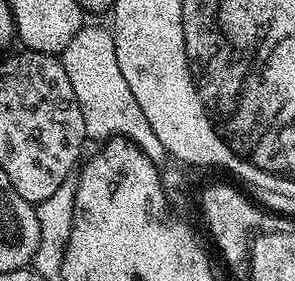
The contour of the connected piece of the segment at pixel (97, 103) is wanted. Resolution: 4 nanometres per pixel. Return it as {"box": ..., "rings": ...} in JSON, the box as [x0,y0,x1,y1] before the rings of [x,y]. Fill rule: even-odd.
{"box":[60,26,168,168],"rings":[[[83,26],[78,34],[60,54],[65,74],[72,83],[73,92],[81,107],[85,119],[85,130],[88,139],[98,142],[111,139],[112,136],[124,136],[134,142],[138,148],[160,168],[166,165],[168,154],[165,146],[157,139],[157,134],[149,125],[149,120],[142,113],[137,98],[133,95],[121,68],[117,63],[114,33],[107,27]]]}

